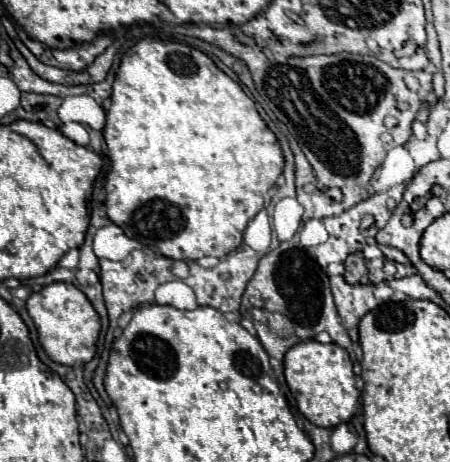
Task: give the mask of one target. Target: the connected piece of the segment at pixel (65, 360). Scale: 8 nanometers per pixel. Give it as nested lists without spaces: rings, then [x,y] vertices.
[[[50,283],[38,293],[30,295],[26,309],[36,325],[40,345],[54,363],[72,367],[74,363],[88,363],[94,357],[100,333],[100,317],[78,287],[70,283]]]

